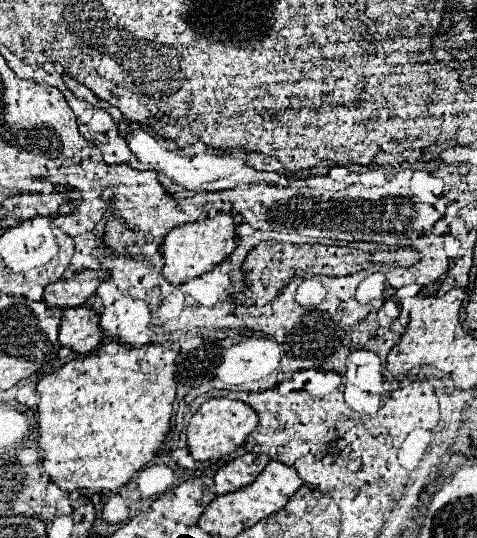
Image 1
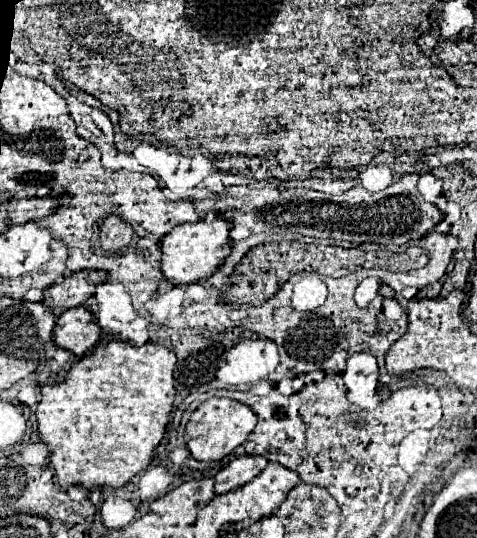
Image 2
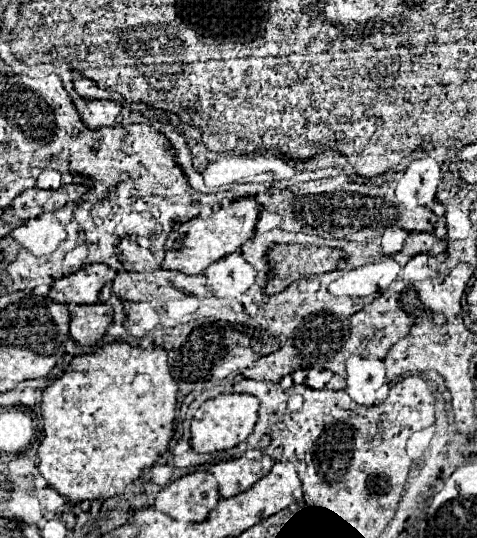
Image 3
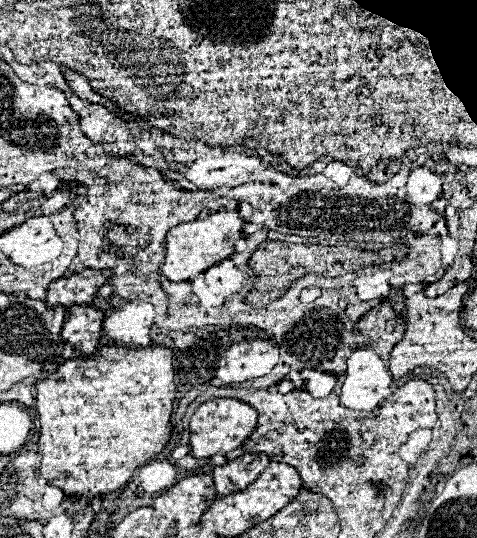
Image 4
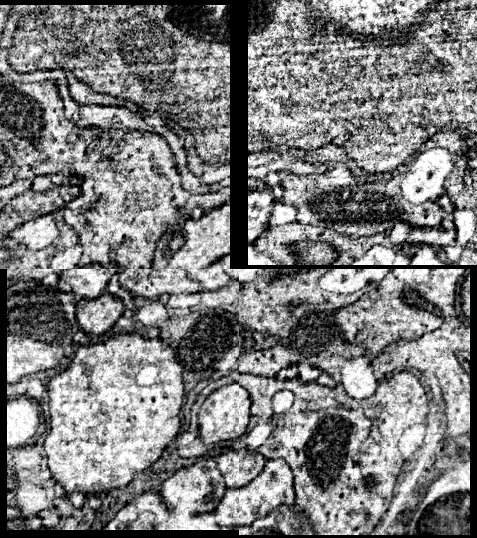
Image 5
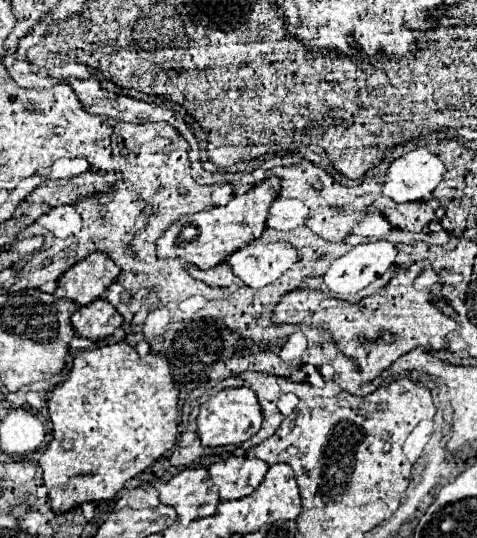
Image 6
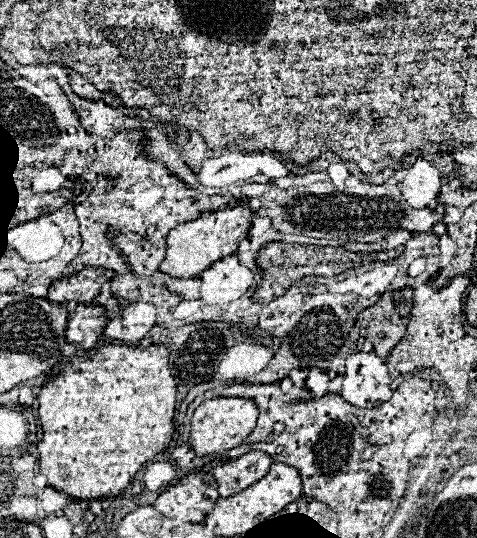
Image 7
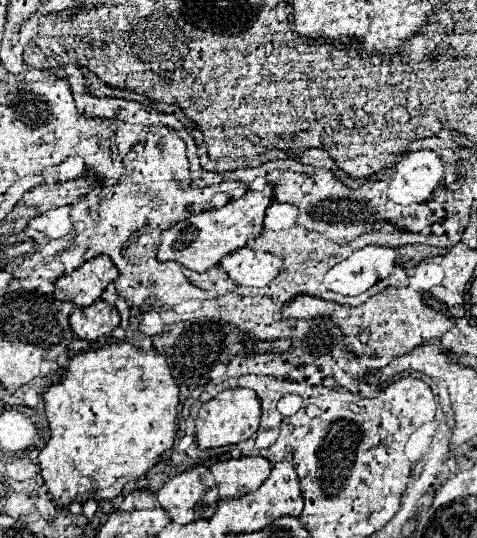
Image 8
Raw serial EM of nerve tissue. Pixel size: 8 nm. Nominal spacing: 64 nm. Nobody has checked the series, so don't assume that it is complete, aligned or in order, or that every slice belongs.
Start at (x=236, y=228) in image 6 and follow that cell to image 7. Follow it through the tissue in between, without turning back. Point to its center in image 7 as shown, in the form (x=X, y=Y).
(x=193, y=247)

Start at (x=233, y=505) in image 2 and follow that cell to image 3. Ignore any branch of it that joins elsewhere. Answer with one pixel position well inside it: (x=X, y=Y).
(x=272, y=494)

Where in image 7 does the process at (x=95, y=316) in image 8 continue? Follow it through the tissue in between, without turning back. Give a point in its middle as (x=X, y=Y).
(x=86, y=325)

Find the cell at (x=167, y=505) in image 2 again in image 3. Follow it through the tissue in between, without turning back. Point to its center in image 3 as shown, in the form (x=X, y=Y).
(x=193, y=498)

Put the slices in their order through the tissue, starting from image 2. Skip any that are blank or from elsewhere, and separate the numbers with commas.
2, 1, 4, 7, 3, 5, 8, 6

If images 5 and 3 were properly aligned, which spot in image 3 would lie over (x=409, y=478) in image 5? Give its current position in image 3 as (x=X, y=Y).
(x=417, y=481)

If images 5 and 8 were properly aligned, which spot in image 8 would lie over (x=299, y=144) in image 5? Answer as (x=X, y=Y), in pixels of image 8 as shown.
(x=290, y=149)

